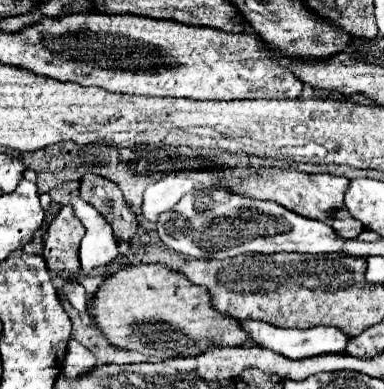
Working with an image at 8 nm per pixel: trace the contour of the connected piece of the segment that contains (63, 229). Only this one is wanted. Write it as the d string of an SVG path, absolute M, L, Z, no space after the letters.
M71 204L61 206L59 214L51 220L45 238L43 258L47 262L47 268L53 272L61 272L61 270L77 272L81 266L77 256L79 250L75 246L79 246L83 234L85 234L83 224L79 224L79 218L75 216Z

